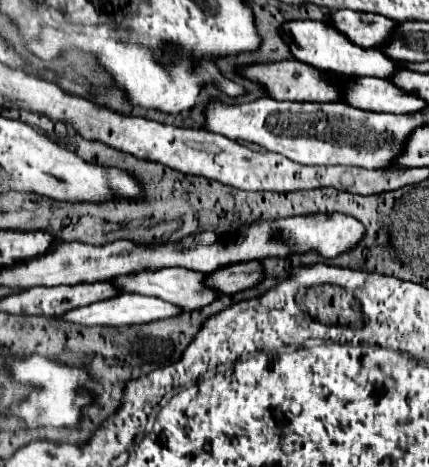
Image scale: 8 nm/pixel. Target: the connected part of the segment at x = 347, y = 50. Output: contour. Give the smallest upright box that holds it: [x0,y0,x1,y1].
[284,20,404,78]

